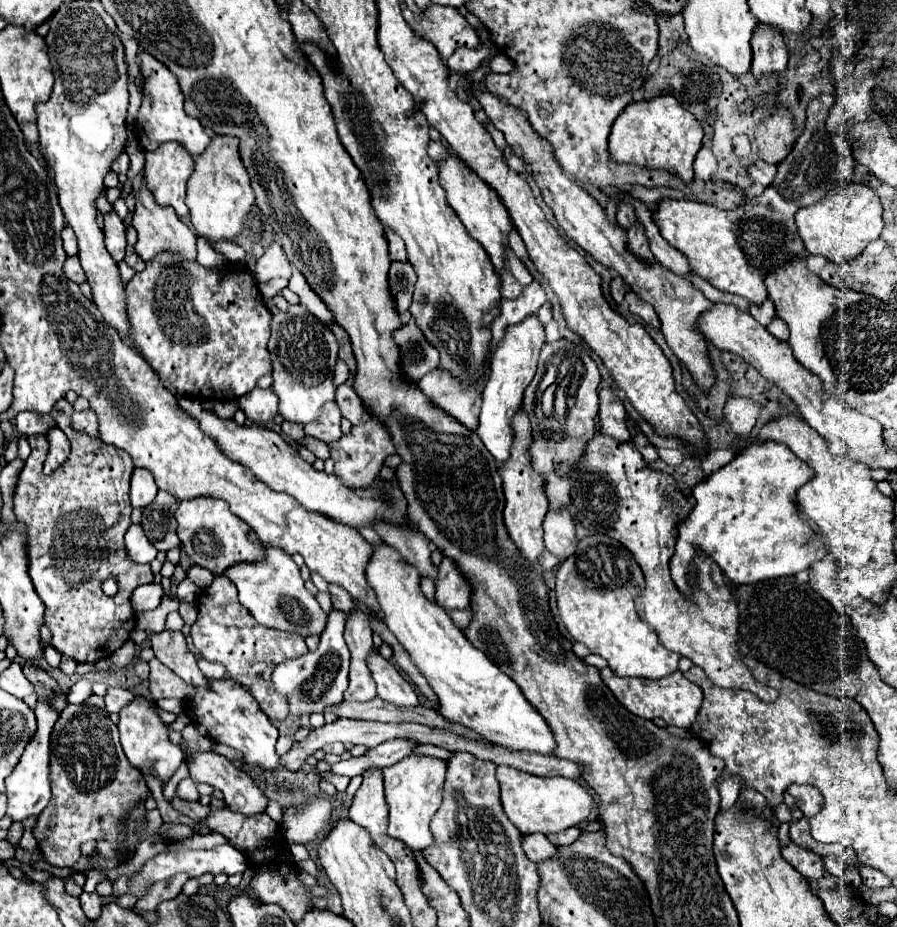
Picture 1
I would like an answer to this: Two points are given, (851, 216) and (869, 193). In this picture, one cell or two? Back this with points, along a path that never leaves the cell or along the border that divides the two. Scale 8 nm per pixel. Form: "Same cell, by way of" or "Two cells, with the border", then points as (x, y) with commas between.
Same cell, by way of (859, 205)

